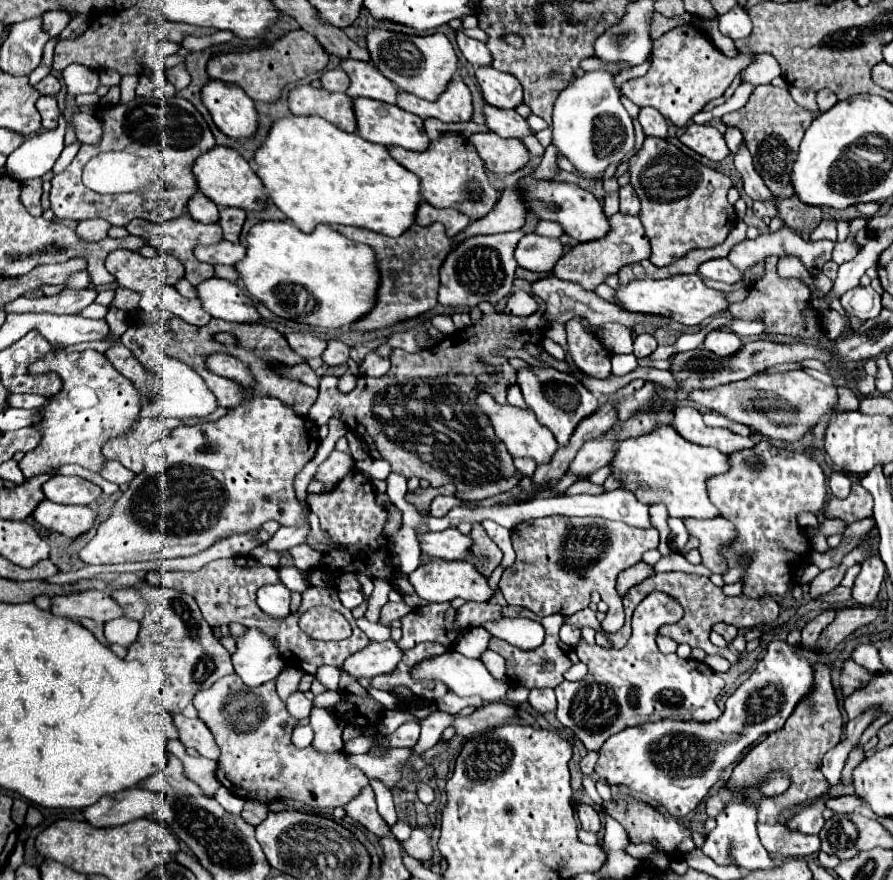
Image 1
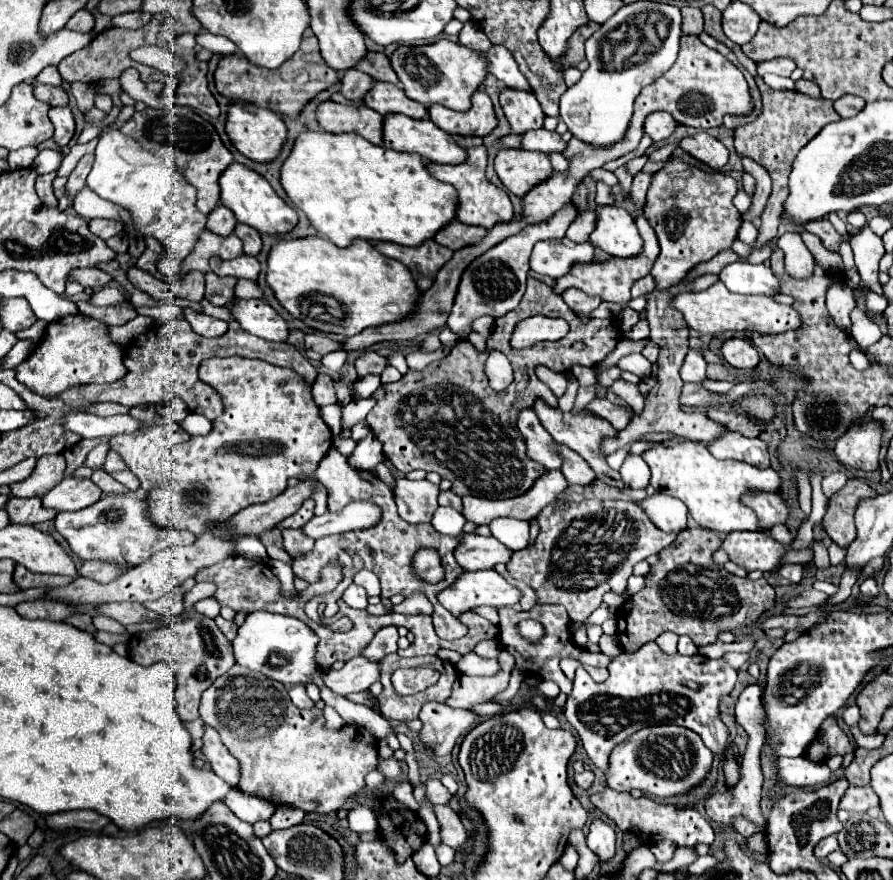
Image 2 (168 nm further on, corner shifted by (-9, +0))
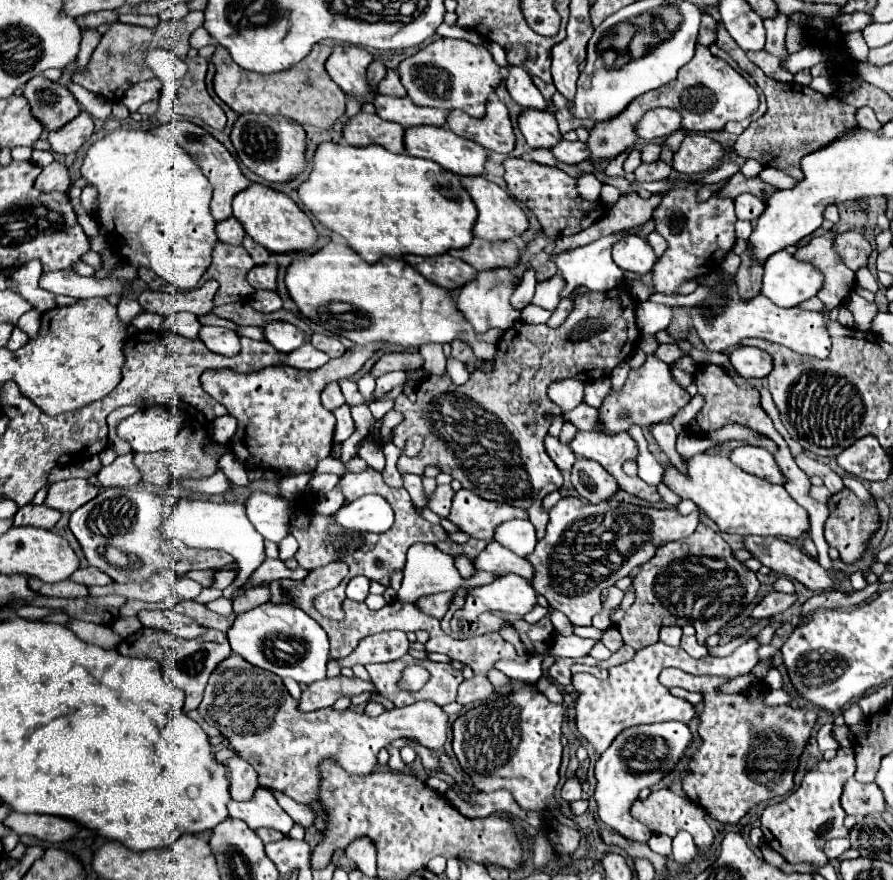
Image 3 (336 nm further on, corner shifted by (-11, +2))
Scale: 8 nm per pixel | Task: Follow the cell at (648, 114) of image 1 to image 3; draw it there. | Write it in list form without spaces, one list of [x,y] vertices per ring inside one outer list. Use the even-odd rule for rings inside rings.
[[[654,108],[636,124],[636,136],[644,142],[654,142],[680,130],[682,116],[672,108]]]

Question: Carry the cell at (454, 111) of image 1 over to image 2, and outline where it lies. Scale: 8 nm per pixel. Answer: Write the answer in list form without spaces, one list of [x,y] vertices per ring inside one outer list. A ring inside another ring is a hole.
[[[482,90],[472,94],[472,106],[466,112],[456,112],[444,106],[428,106],[430,120],[446,130],[448,134],[464,134],[464,136],[486,136],[496,126],[496,114],[490,102],[490,96]]]

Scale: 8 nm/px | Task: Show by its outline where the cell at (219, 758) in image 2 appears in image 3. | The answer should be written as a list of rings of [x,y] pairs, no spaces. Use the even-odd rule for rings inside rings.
[[[234,754],[226,766],[230,768],[230,792],[234,800],[252,800],[258,790],[258,772],[238,754]]]

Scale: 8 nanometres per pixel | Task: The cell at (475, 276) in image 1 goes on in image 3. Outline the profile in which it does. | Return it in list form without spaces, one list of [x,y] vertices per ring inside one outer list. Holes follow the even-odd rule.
[[[540,232],[540,234],[526,246],[526,250],[524,250],[524,262],[522,262],[522,264],[518,264],[518,266],[512,268],[512,270],[508,270],[508,268],[498,268],[498,270],[480,272],[474,282],[466,284],[466,286],[460,290],[460,294],[458,294],[458,298],[456,298],[458,310],[466,316],[466,320],[472,322],[476,334],[484,334],[484,332],[488,332],[490,328],[508,330],[510,326],[514,326],[514,324],[520,320],[520,312],[510,306],[510,296],[512,296],[512,292],[514,292],[512,278],[514,278],[516,274],[522,276],[522,272],[524,272],[524,268],[526,268],[526,256],[528,256],[528,254],[538,254],[540,250],[548,248],[550,244],[552,244],[552,240],[550,240],[544,232]]]

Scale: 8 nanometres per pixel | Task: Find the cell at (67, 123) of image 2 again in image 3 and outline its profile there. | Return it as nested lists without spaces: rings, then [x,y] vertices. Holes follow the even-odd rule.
[[[80,112],[76,120],[68,122],[58,132],[50,132],[48,142],[52,144],[52,150],[58,154],[72,154],[82,148],[82,144],[92,136],[94,132],[94,120],[88,112]]]

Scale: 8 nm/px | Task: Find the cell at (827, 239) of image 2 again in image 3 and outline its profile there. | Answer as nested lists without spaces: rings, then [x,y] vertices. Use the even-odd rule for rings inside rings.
[[[860,232],[838,234],[836,250],[842,256],[842,260],[850,266],[850,270],[854,270],[854,272],[858,272],[858,268],[868,266],[868,258],[872,254],[870,242]]]

